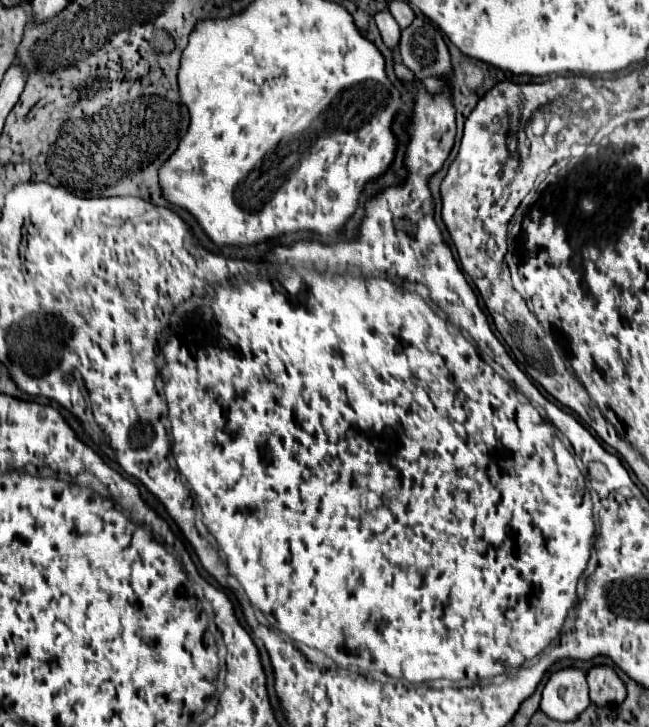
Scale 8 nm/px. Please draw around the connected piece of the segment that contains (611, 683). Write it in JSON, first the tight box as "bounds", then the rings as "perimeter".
{"bounds":[587,667,627,707],"perimeter":[[[593,667],[587,673],[587,683],[591,703],[595,703],[597,707],[619,705],[627,695],[623,681],[611,667]]]}

